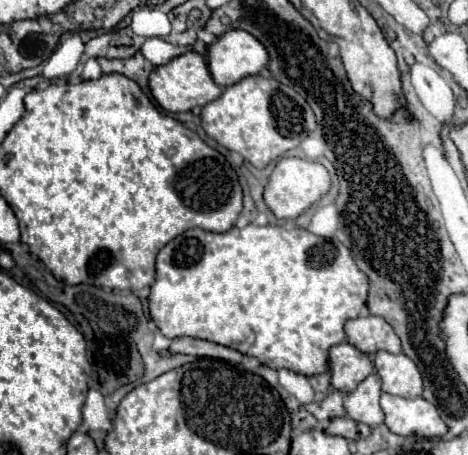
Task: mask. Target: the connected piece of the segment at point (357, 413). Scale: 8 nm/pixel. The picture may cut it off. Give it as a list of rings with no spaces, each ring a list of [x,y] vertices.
[[[370,374],[366,376],[358,388],[350,394],[346,394],[344,398],[344,408],[348,412],[348,416],[354,420],[354,422],[360,422],[360,424],[366,424],[370,428],[378,426],[384,422],[384,412],[378,404],[380,400],[380,378],[376,374]]]

